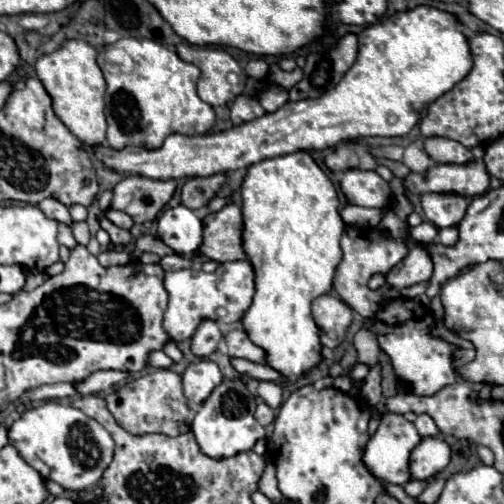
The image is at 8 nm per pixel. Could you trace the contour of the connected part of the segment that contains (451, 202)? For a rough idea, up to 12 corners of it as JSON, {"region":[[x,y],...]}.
{"region":[[424,193],[424,215],[442,227],[464,217],[468,199],[456,193]]}

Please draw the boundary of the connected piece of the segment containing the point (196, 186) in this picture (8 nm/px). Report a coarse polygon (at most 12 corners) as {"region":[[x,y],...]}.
{"region":[[224,175],[192,177],[182,187],[182,205],[204,207]]}

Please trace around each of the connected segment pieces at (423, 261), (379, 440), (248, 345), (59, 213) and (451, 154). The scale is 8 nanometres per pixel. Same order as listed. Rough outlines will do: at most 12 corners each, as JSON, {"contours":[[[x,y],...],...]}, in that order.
{"contours":[[[414,245],[388,273],[386,285],[404,289],[432,277],[428,247]],[[382,415],[364,465],[376,479],[410,481],[420,435],[402,415]],[[244,329],[224,337],[230,357],[266,363],[266,351]],[[54,198],[38,203],[50,219],[67,225],[72,218],[66,205]],[[426,137],[436,163],[468,163],[470,149],[448,137]]]}

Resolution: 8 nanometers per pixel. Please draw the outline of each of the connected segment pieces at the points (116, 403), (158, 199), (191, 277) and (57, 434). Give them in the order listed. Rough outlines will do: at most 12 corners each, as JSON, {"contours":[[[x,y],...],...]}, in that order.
{"contours":[[[156,369],[106,395],[132,435],[176,437],[200,409],[180,375]],[[124,177],[110,209],[134,223],[154,221],[176,181]],[[254,267],[164,275],[164,331],[194,335],[200,319],[238,325],[254,297]],[[54,401],[8,429],[28,465],[68,491],[96,485],[114,441]]]}

